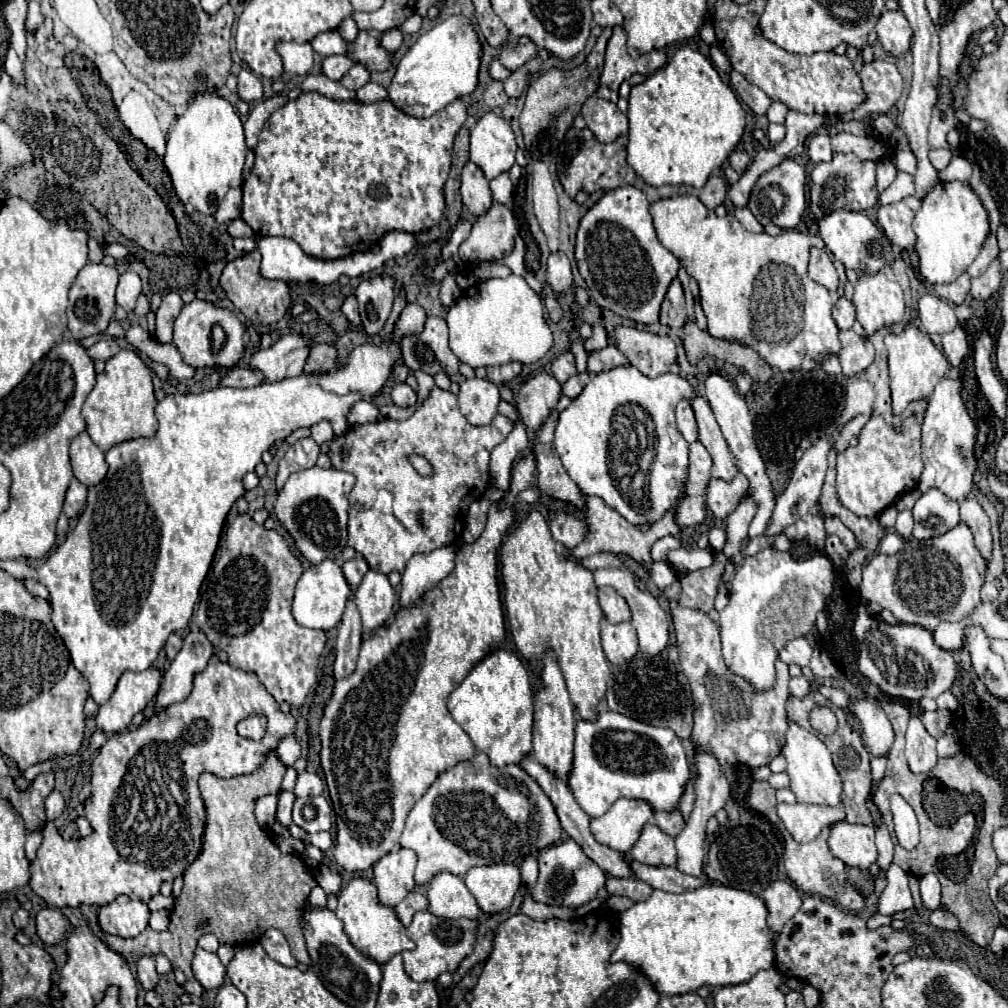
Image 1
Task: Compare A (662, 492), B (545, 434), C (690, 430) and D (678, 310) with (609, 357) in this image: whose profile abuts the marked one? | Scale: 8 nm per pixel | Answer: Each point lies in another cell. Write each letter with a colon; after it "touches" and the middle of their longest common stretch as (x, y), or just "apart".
A: touches (609, 370)
B: apart
C: apart
D: apart

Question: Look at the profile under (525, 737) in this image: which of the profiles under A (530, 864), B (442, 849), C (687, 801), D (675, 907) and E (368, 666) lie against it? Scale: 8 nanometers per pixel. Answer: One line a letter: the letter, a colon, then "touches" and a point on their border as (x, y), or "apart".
A: apart
B: touches (496, 766)
C: apart
D: apart
E: touches (453, 690)

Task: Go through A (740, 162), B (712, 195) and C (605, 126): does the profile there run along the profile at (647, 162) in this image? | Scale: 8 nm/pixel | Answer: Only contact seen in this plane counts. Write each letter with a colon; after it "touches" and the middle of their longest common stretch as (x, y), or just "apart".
A: touches (730, 152)
B: touches (705, 182)
C: touches (628, 124)

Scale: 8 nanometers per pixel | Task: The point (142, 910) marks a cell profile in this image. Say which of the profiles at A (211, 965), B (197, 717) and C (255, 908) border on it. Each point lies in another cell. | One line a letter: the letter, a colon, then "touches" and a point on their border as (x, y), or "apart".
A: apart
B: touches (127, 896)
C: touches (126, 938)

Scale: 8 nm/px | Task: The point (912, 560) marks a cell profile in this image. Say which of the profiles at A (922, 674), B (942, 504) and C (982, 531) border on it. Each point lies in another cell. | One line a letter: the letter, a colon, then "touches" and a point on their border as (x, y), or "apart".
A: touches (916, 624)
B: touches (937, 536)
C: touches (974, 542)

